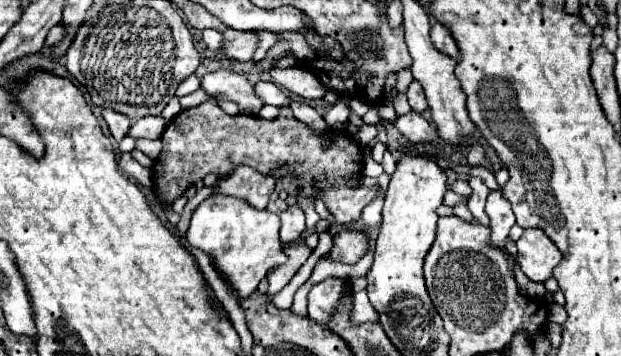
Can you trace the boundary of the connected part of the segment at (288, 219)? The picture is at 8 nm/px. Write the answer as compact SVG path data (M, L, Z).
M271 201L269 211L275 211L279 217L281 217L281 243L295 243L301 233L305 231L305 215L301 211L299 205L289 205L285 211L279 211L277 205Z

